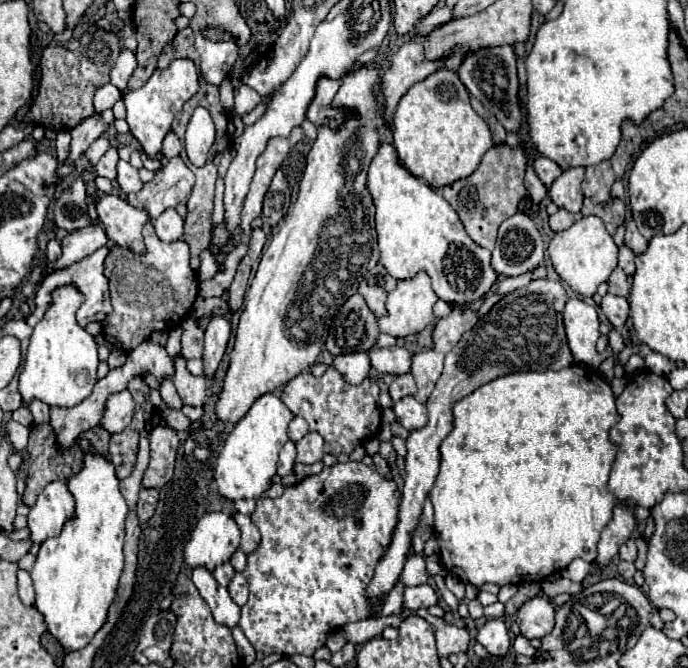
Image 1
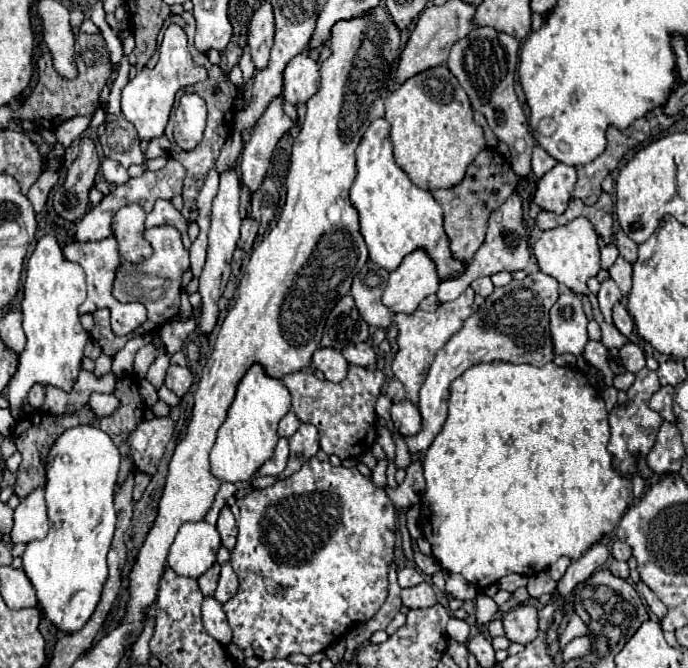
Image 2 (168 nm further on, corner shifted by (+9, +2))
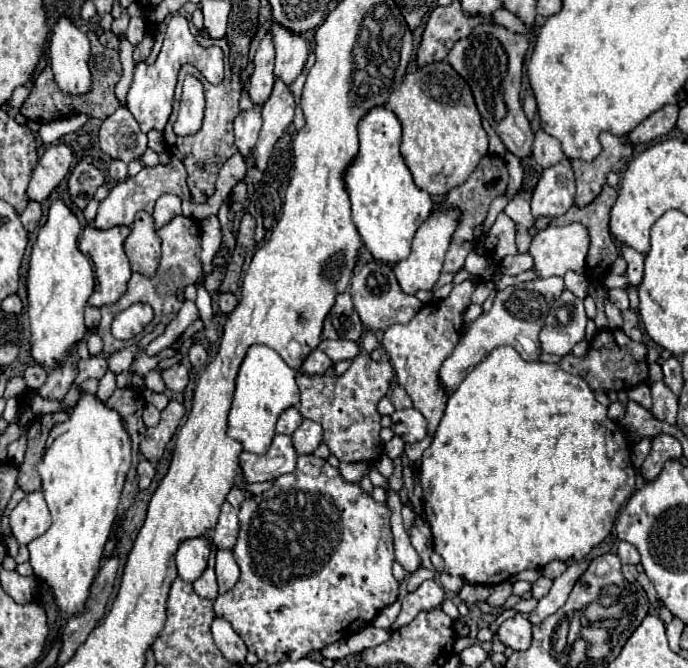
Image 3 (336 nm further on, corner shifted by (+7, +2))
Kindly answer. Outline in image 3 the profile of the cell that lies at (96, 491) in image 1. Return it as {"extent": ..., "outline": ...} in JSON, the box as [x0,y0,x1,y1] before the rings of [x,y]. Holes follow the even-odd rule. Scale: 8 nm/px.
{"extent":[27,391,131,615],"outline":[[[81,391],[79,401],[69,411],[69,419],[51,429],[45,453],[37,465],[37,471],[43,481],[41,491],[49,505],[53,525],[41,537],[37,537],[27,545],[31,553],[29,563],[33,565],[35,575],[53,589],[57,607],[69,615],[79,613],[79,609],[83,609],[83,601],[87,601],[89,597],[89,587],[99,571],[105,541],[117,517],[117,505],[121,501],[121,489],[129,467],[131,467],[131,437],[123,427],[121,415],[115,409],[109,409],[97,395]]]}

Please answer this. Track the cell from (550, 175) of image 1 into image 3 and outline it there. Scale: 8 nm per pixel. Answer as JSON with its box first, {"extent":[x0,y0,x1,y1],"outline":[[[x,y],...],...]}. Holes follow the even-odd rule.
{"extent":[533,129,565,169],"outline":[[[539,129],[533,141],[533,159],[545,169],[559,163],[563,157],[565,153],[561,151],[561,143],[555,137],[547,135],[543,129]]]}

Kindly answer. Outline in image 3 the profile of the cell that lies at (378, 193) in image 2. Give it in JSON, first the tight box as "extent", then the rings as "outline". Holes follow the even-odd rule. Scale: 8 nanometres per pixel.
{"extent":[345,105,433,263],"outline":[[[377,105],[359,121],[359,153],[345,171],[345,189],[351,199],[351,221],[355,223],[363,245],[383,263],[399,263],[411,253],[411,239],[417,227],[433,209],[431,195],[421,191],[411,177],[399,151],[401,121],[387,107]]]}

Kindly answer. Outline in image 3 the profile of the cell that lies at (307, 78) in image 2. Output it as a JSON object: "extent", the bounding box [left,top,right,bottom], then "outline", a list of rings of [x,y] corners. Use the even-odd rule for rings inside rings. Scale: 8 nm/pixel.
{"extent":[267,21,307,85],"outline":[[[271,21],[267,33],[271,35],[275,47],[275,75],[287,85],[291,85],[295,77],[303,71],[307,61],[305,37],[293,33],[291,29],[275,21]]]}

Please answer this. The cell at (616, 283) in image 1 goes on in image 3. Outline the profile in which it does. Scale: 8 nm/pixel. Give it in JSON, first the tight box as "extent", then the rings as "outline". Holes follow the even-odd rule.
{"extent":[609,289,629,311],"outline":[[[611,289],[609,297],[611,297],[611,301],[615,301],[615,305],[619,305],[621,311],[629,309],[629,299],[627,299],[627,291],[625,289]]]}

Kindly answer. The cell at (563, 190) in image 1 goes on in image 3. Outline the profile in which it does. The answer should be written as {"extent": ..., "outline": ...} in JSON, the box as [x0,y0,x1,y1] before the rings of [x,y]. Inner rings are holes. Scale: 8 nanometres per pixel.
{"extent":[531,157,575,219],"outline":[[[565,157],[557,165],[551,165],[543,171],[531,197],[531,213],[535,219],[563,215],[573,205],[573,197],[575,177],[571,161]]]}

